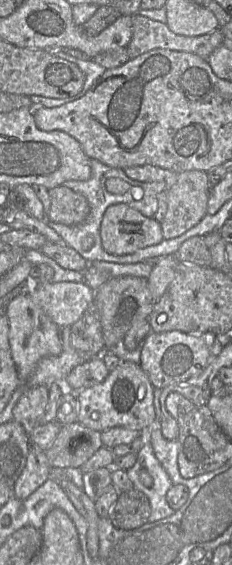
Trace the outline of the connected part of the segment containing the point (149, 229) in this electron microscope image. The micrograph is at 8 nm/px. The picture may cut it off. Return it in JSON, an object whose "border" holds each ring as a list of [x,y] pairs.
{"border":[[[125,203],[107,208],[101,222],[100,236],[104,250],[113,255],[132,254],[157,245],[164,239],[158,221]]]}

